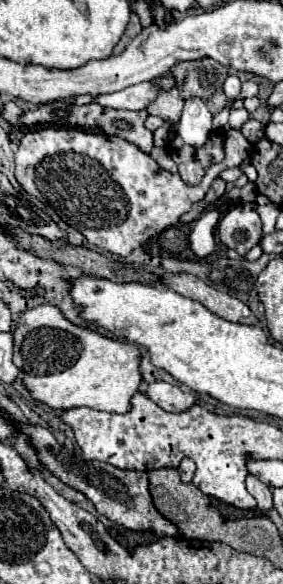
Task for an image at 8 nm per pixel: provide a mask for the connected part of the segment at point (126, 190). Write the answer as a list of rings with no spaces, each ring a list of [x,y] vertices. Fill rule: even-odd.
[[[42,127],[38,131],[26,133],[18,145],[16,181],[22,185],[22,189],[28,195],[50,205],[60,215],[60,219],[64,219],[68,225],[78,229],[96,247],[116,253],[116,255],[130,255],[138,245],[142,245],[150,237],[176,225],[180,215],[190,211],[192,205],[206,195],[212,181],[224,169],[238,167],[242,159],[250,155],[250,149],[252,145],[246,141],[246,137],[240,131],[230,129],[226,133],[226,159],[218,165],[212,165],[206,171],[200,185],[186,185],[178,173],[160,169],[160,165],[148,153],[142,153],[134,143],[122,137],[112,137],[112,135],[102,135],[102,133],[84,133],[80,129]]]

